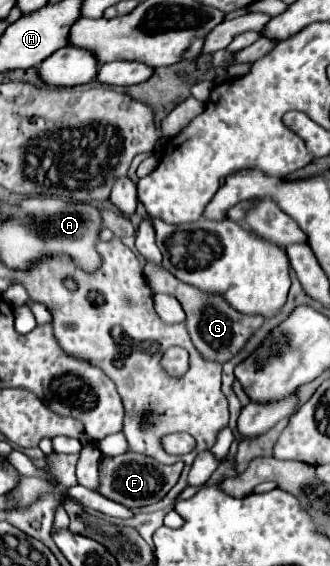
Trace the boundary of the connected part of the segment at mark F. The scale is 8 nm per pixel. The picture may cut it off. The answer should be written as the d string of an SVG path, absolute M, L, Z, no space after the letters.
M130 450L120 456L114 456L114 458L104 456L100 462L100 490L98 492L114 502L120 502L122 506L128 506L128 508L148 506L148 504L162 500L168 494L168 490L178 482L182 468L184 468L184 462L164 466L164 464L158 464L150 456L130 452Z

